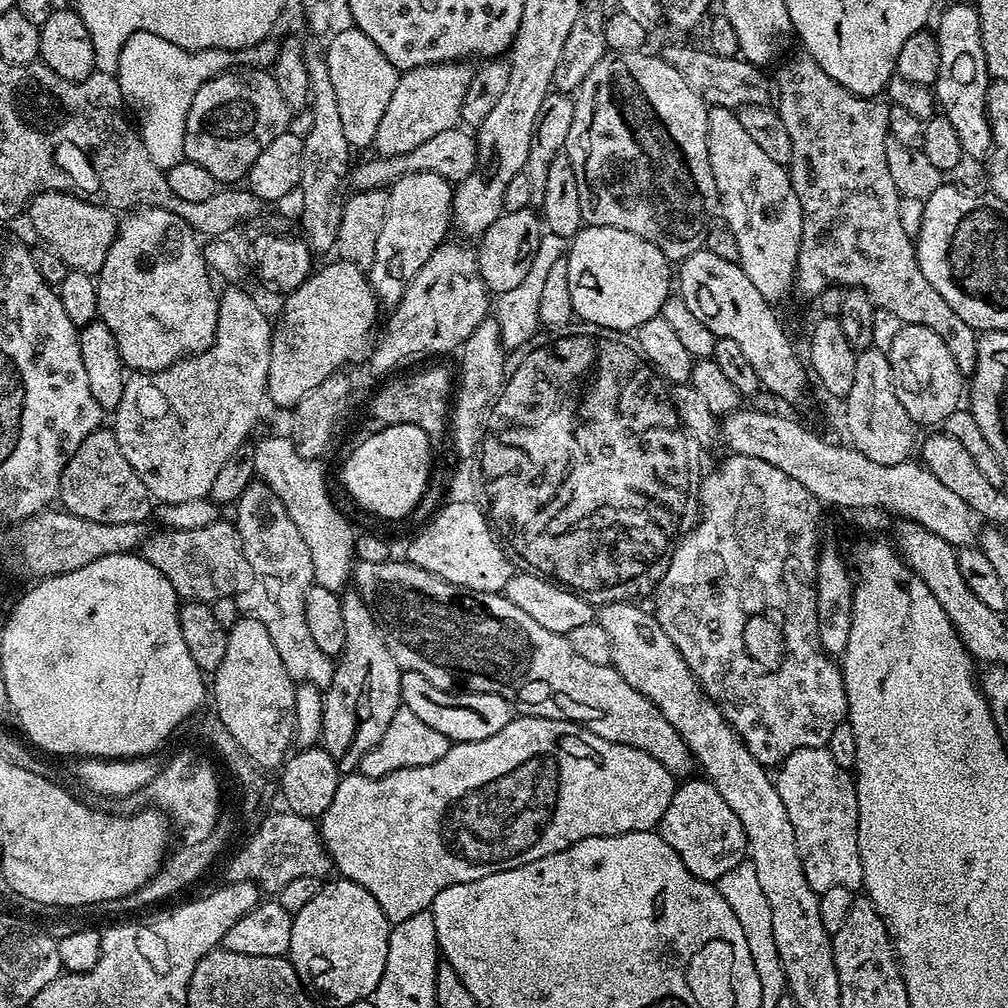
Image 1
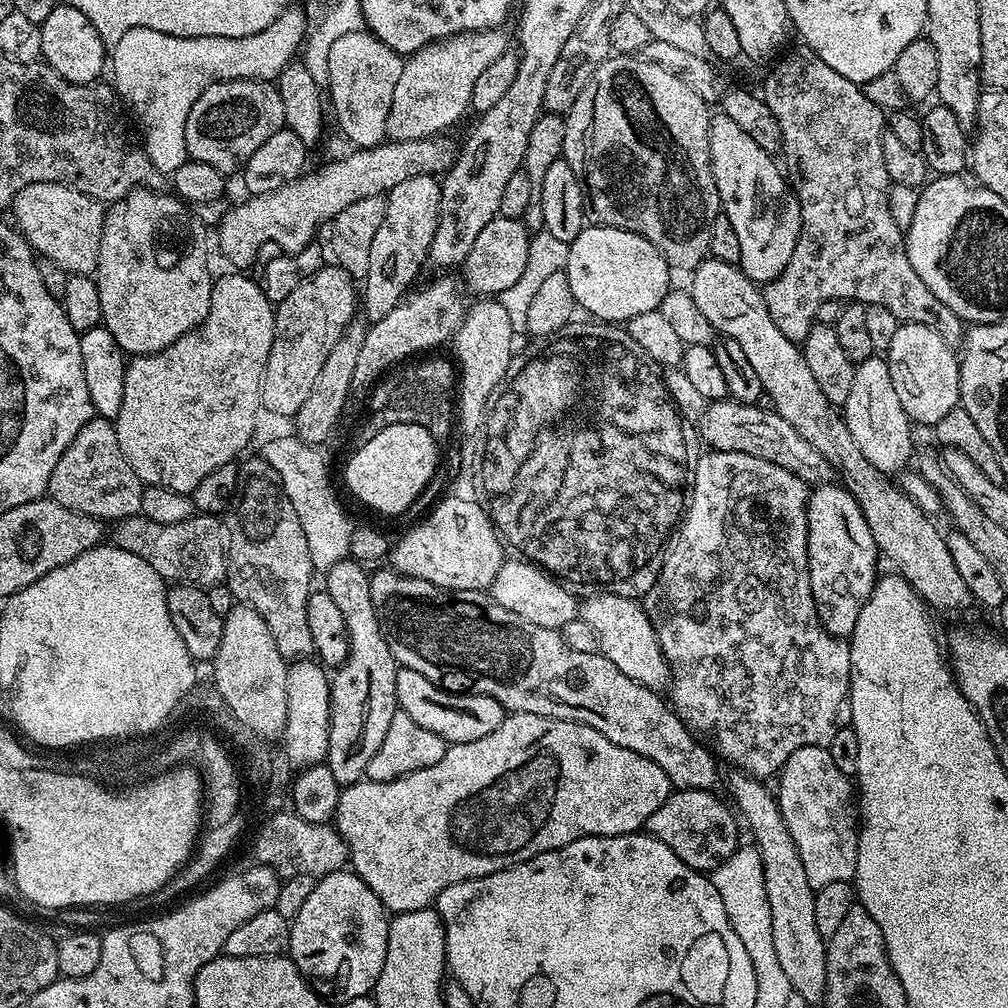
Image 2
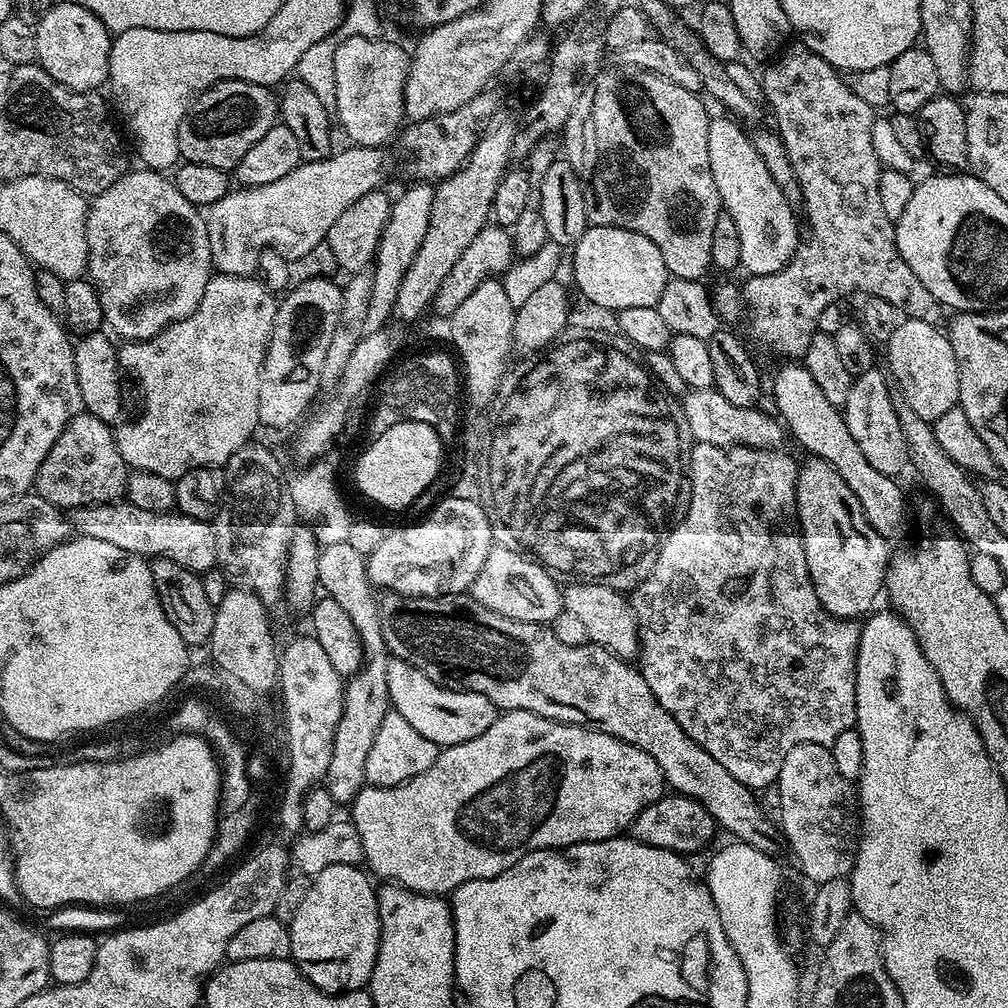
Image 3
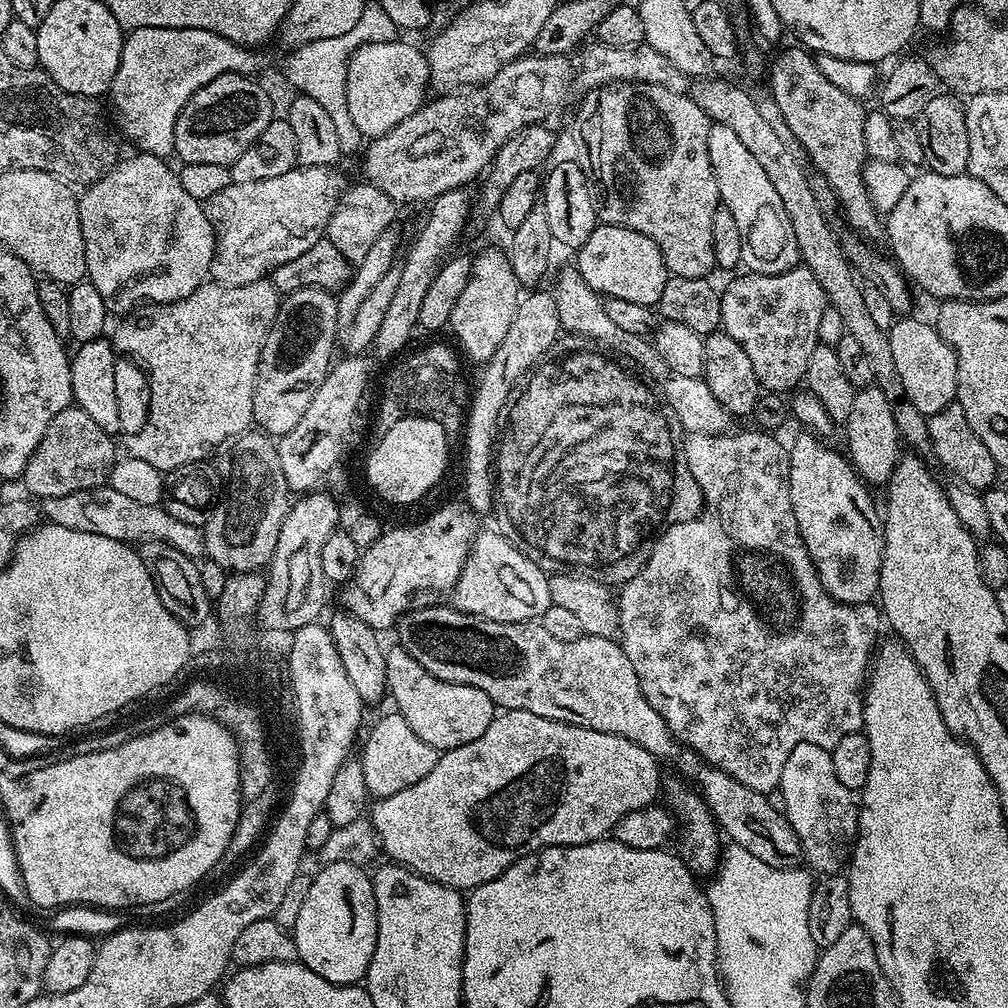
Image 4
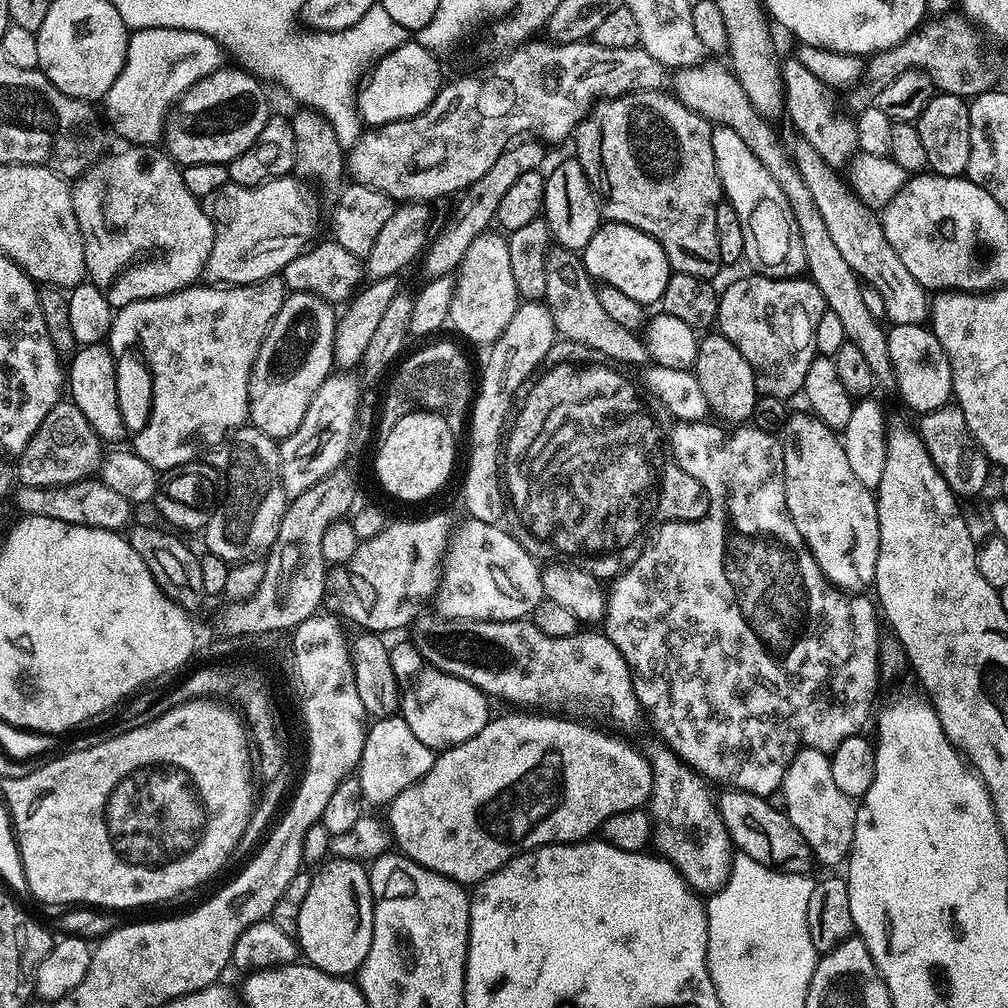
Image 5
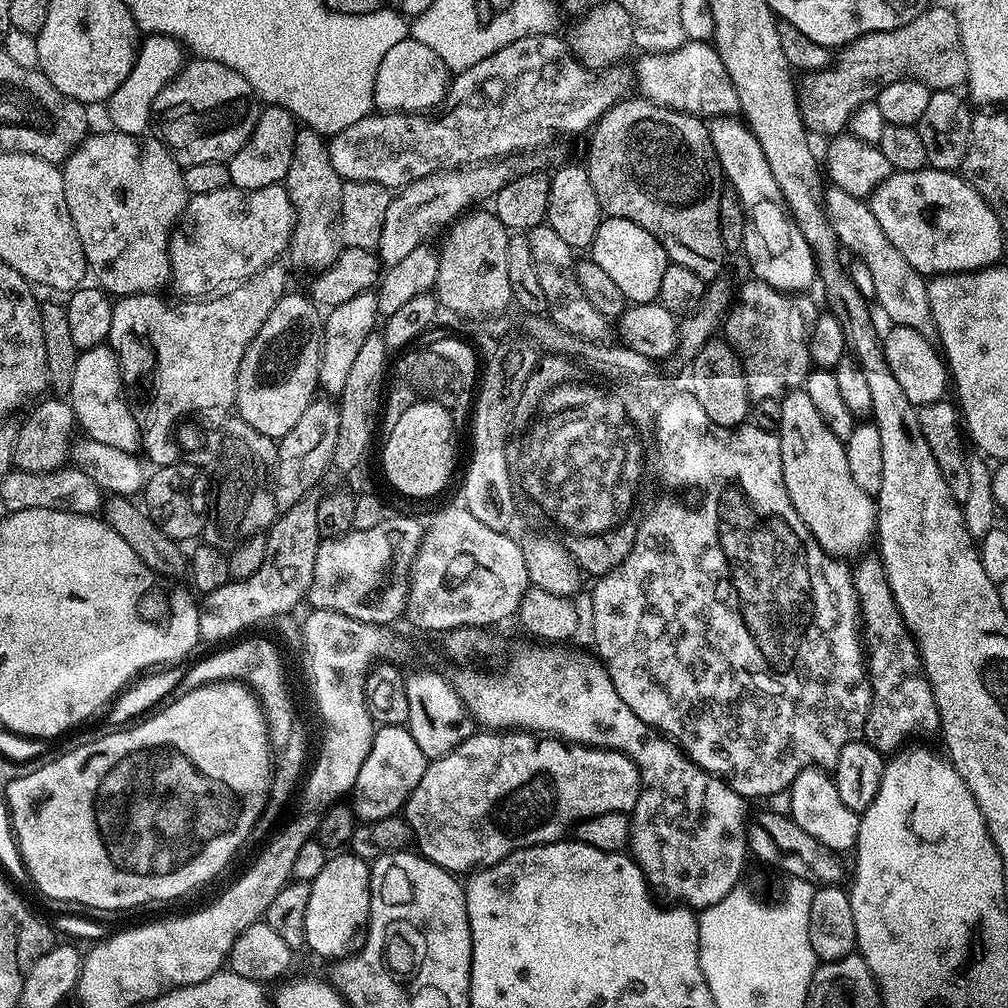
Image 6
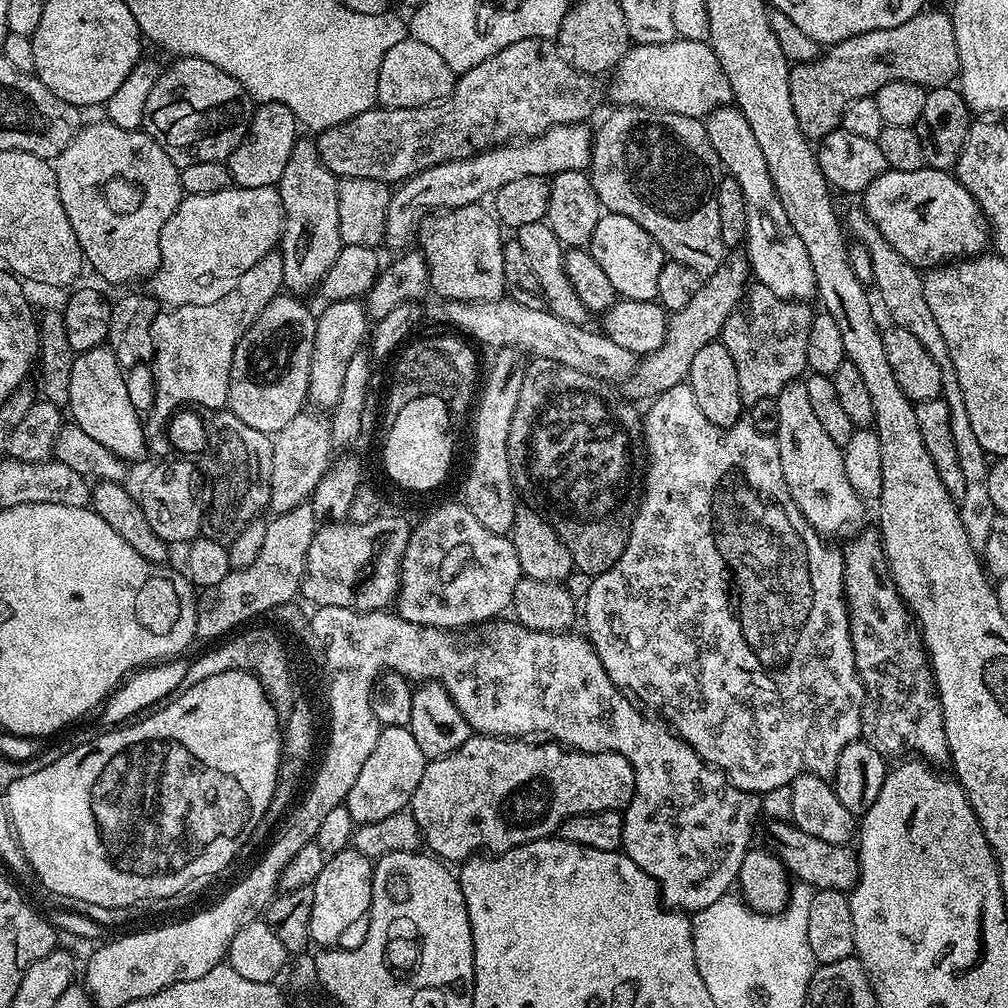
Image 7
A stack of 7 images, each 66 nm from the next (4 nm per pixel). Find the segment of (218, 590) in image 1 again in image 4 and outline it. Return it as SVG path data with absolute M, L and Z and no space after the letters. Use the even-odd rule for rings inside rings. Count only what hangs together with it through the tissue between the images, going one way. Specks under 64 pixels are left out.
M109 486L65 496L45 496L42 500L42 516L47 523L66 526L70 530L102 534L102 538L125 542L161 540L193 558L204 552L204 533L197 525L178 522L178 518L174 518L160 504L143 505L134 502Z

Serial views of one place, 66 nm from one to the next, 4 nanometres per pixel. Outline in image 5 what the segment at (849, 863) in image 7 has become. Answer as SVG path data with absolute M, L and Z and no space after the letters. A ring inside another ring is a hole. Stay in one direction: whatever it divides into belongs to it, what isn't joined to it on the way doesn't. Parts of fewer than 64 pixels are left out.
M724 790L719 793L718 803L722 820L732 838L732 843L743 855L762 862L762 866L777 868L790 874L808 874L813 870L814 853L806 838L794 826L787 811L776 810L763 796L755 796L739 790Z

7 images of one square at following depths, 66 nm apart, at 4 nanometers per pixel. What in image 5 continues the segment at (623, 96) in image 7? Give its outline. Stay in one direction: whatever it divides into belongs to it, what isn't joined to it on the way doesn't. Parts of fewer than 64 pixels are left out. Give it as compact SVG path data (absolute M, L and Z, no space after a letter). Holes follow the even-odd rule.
M708 58L698 64L691 64L688 68L675 69L670 80L670 88L677 100L683 102L690 110L694 110L702 118L716 126L723 126L734 130L750 150L766 166L766 171L774 182L778 182L778 190L786 194L786 202L790 202L790 210L794 222L798 226L798 234L802 238L802 246L806 254L807 275L822 290L822 298L826 308L838 314L845 330L847 343L858 346L859 352L866 357L866 363L874 374L877 385L882 389L895 389L896 375L890 362L890 346L885 325L870 310L866 310L866 302L862 302L862 281L856 272L850 268L849 263L842 258L841 251L834 246L830 233L826 230L826 223L822 215L815 208L810 189L802 180L799 170L786 150L778 144L778 140L769 127L769 121L764 119L750 104L742 82L737 78L735 71L727 63L715 64L715 59Z

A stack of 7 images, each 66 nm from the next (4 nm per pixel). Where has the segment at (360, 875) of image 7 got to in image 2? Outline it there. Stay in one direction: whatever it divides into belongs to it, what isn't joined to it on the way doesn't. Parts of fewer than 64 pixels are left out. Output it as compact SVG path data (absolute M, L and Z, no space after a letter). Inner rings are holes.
M351 870L331 872L319 877L302 905L302 910L290 922L292 933L287 955L295 962L296 969L312 985L312 989L329 1002L353 1000L369 995L382 974L382 962L386 962L386 942L390 916L384 903L370 890L370 886Z

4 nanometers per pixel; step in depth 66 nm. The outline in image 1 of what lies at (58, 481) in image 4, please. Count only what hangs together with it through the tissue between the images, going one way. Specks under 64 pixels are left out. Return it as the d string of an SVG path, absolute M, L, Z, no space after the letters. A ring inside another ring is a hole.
M111 427L95 428L78 446L66 462L60 479L60 495L58 497L63 511L74 514L78 518L90 518L90 522L106 522L107 524L144 524L147 516L154 512L154 501L148 495L146 486L138 474L134 474L134 466L126 462L126 454L118 446L118 438Z

